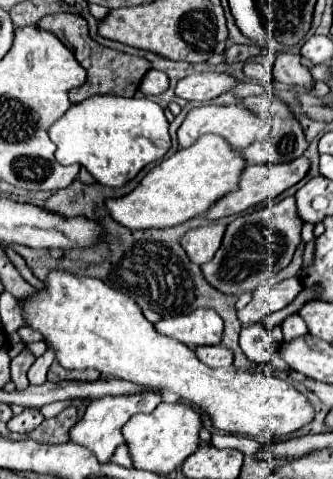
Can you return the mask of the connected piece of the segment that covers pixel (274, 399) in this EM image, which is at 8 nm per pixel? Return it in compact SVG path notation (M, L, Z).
M51 271L47 279L47 291L37 291L37 295L31 297L31 301L23 303L23 309L29 325L45 335L47 345L55 349L55 359L65 369L97 369L107 377L117 377L121 381L131 381L149 389L167 389L179 399L185 399L197 405L203 413L207 413L213 427L219 431L243 433L249 437L281 437L303 429L315 417L309 399L291 383L279 377L267 373L225 371L207 367L195 357L195 351L187 345L181 345L171 337L155 333L155 329L151 329L151 323L143 317L139 305L131 297L111 289L99 279L77 277L65 271Z

